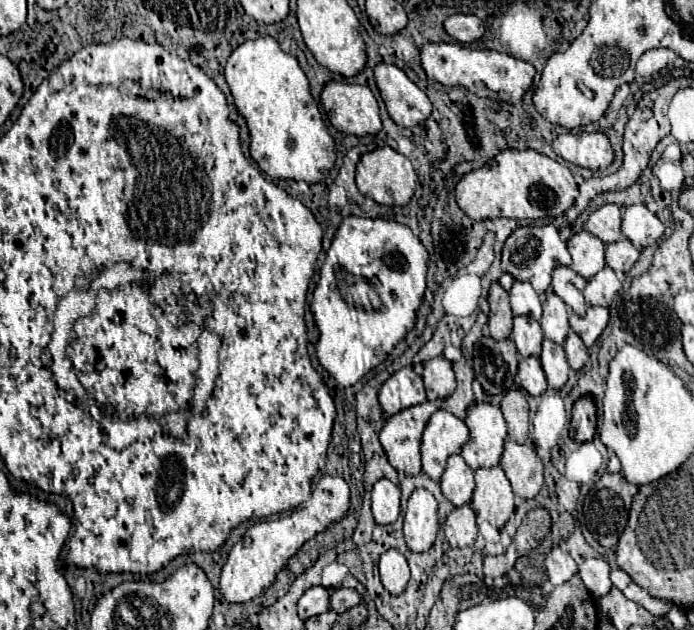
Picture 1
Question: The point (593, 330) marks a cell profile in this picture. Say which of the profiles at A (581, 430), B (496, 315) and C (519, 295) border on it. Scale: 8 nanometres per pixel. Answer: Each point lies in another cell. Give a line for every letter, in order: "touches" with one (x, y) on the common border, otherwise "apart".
A: apart
B: apart
C: apart

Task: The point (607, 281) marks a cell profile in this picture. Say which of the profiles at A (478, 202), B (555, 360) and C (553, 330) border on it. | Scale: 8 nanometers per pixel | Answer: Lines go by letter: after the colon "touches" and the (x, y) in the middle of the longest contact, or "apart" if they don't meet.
A: apart
B: apart
C: apart

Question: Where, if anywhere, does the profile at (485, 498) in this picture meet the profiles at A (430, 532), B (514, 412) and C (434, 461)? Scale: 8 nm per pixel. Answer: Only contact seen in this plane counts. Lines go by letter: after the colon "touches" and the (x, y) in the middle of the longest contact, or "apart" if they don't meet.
A: apart
B: apart
C: apart

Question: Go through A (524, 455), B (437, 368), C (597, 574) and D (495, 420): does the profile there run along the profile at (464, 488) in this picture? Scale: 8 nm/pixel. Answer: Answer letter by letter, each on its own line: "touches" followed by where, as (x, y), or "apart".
A: apart
B: apart
C: apart
D: touches (467, 463)

